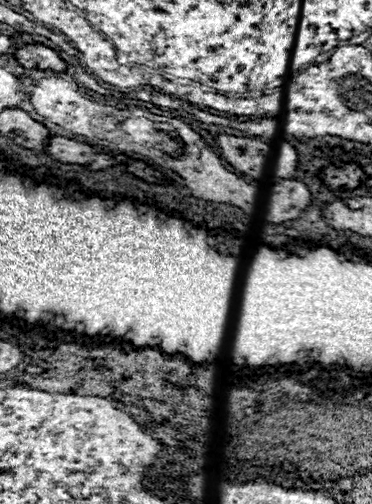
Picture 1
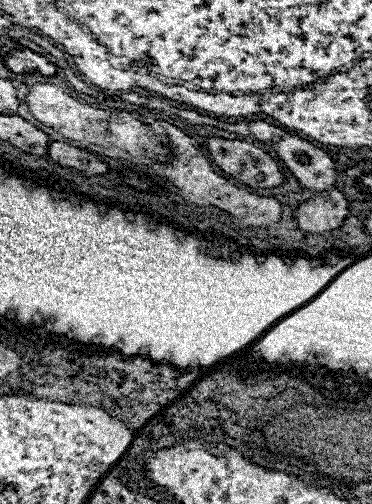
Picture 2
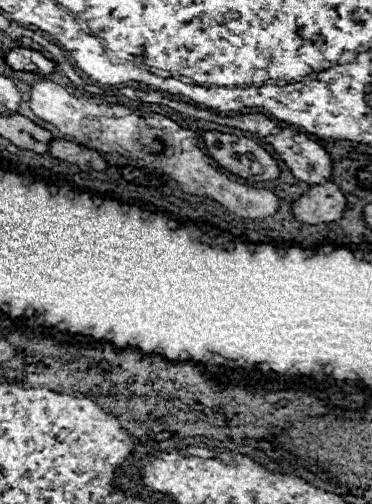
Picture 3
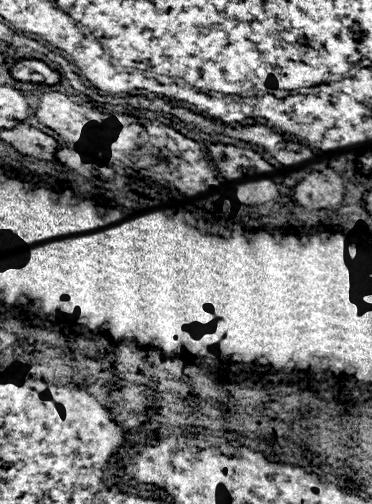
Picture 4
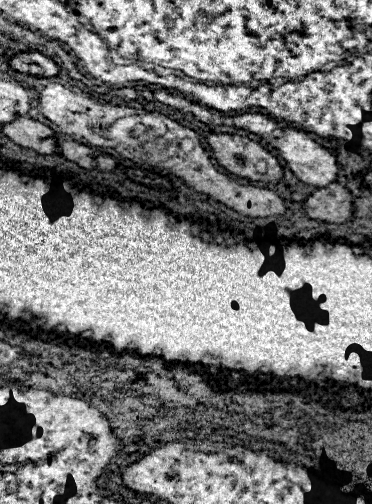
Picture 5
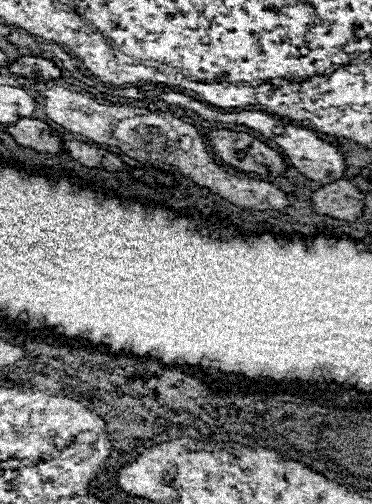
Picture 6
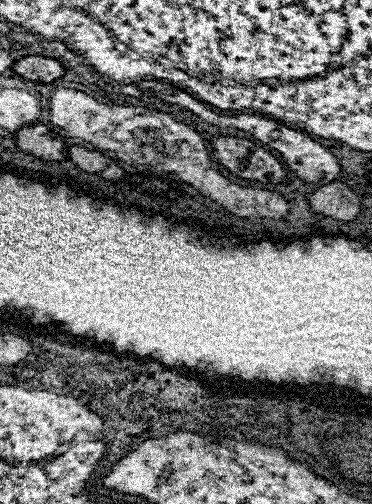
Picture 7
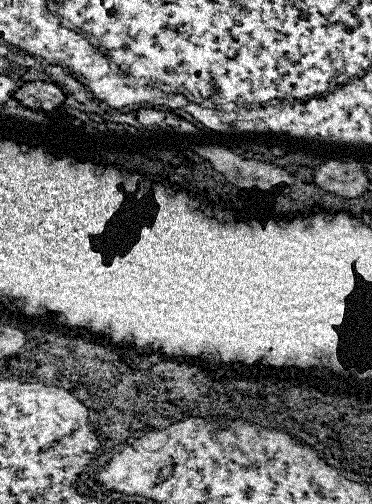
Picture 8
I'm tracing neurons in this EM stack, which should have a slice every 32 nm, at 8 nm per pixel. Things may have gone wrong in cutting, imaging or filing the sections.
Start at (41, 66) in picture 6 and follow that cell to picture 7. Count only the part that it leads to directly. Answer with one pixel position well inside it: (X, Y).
(38, 69)

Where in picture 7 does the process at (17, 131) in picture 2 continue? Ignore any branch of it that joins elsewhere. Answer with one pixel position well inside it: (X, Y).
(41, 141)

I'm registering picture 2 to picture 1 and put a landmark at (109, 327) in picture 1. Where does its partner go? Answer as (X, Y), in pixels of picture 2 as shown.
(101, 334)

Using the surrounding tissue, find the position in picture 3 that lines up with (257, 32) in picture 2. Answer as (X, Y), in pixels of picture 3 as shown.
(252, 27)

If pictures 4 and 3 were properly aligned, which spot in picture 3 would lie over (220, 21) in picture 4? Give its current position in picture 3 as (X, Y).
(218, 15)

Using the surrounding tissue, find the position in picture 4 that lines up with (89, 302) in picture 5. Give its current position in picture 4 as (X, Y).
(85, 290)

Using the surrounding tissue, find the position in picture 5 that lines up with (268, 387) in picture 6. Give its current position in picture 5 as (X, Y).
(268, 385)

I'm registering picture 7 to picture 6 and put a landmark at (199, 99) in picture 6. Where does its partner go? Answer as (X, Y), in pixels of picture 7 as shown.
(198, 99)

